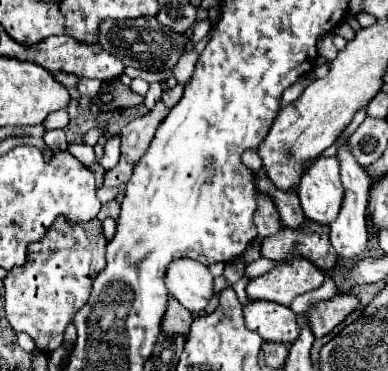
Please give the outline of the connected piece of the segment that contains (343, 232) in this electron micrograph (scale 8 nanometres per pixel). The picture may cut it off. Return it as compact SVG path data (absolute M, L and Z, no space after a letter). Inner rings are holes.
M348 139L340 141L338 151L336 151L336 159L340 161L340 181L344 187L344 201L342 201L342 209L336 217L336 221L330 225L330 243L342 259L356 259L366 249L366 241L368 241L366 203L368 203L370 179L368 179L368 173L356 163L352 151L348 151Z

